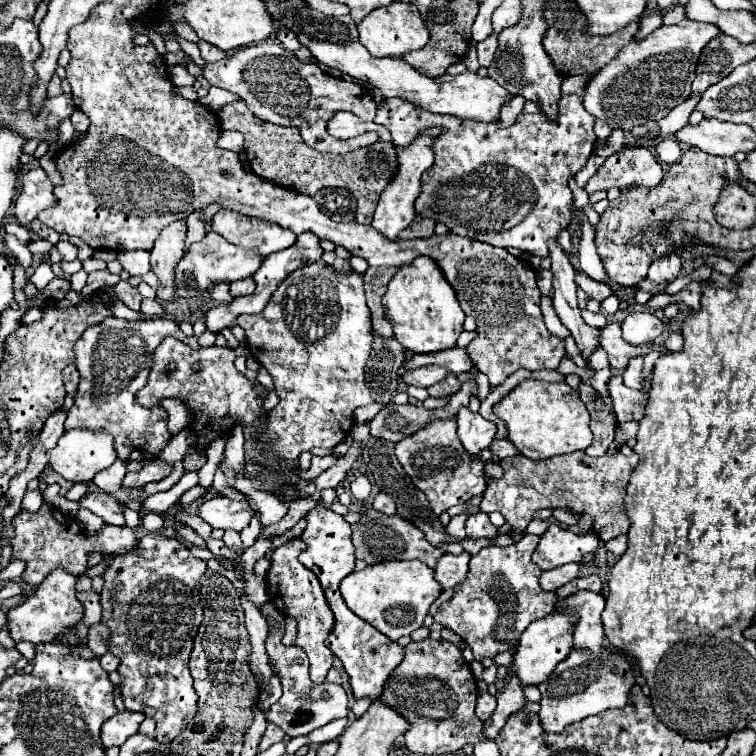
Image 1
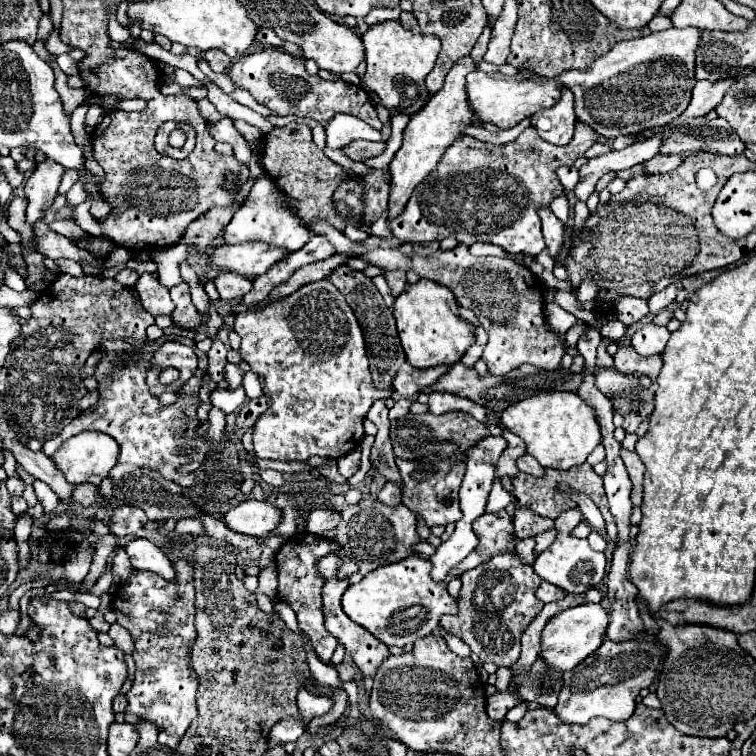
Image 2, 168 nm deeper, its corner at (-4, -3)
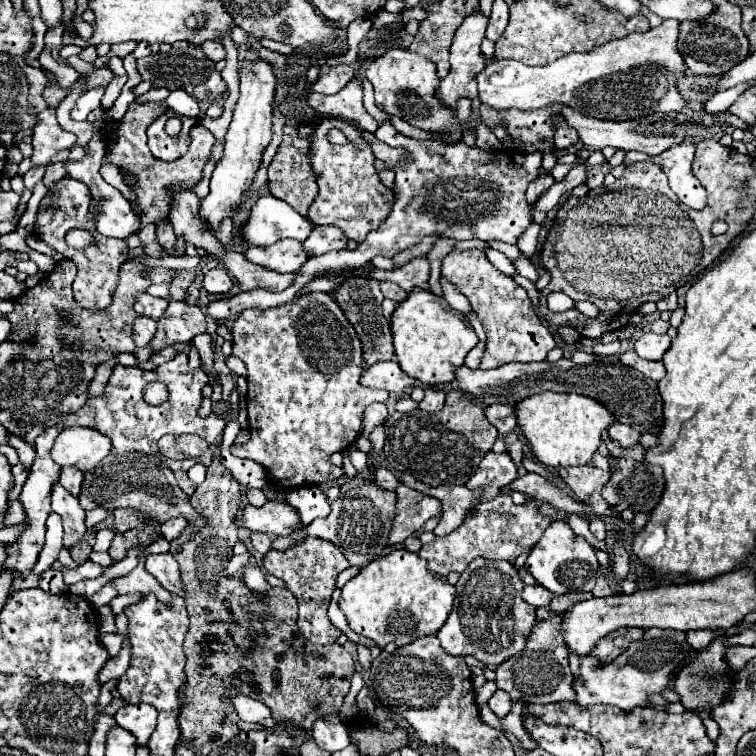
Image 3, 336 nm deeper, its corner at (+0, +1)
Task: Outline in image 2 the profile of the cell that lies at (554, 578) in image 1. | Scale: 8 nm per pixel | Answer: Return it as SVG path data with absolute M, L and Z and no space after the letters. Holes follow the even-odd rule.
M542 580L540 588L536 590L536 596L538 596L538 600L542 600L542 602L554 602L554 600L562 600L562 598L566 596L566 592L564 592L564 590L558 590L558 586L548 584L546 580Z

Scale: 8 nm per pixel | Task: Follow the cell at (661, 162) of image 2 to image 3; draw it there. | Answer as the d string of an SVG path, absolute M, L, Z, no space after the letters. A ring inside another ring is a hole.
M688 138L686 142L676 144L658 156L648 156L642 152L628 152L626 164L630 166L638 160L650 160L650 162L658 164L664 170L664 174L668 176L669 186L678 196L678 200L682 204L686 204L688 208L702 210L706 206L706 190L702 188L702 184L694 178L694 174L690 170L694 152L696 152L696 142L692 138Z

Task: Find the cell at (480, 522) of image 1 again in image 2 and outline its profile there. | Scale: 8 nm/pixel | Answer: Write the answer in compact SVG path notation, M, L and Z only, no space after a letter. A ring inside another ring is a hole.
M502 510L498 514L488 514L488 512L482 514L474 522L474 532L480 542L474 548L474 552L468 554L468 558L462 560L462 564L456 566L456 570L452 572L454 576L460 576L462 572L476 568L480 562L484 562L496 554L514 552L512 516L506 510Z

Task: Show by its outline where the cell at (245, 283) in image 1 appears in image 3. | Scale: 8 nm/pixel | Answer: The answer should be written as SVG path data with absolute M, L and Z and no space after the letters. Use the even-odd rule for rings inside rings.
M222 266L208 270L208 272L204 274L204 278L202 278L202 288L204 288L208 294L226 296L232 286L234 286L232 276L230 276Z

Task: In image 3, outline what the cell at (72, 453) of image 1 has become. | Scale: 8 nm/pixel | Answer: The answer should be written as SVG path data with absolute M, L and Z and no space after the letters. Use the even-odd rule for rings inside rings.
M64 428L52 446L52 458L60 466L76 466L82 472L92 470L108 454L110 438L94 428Z

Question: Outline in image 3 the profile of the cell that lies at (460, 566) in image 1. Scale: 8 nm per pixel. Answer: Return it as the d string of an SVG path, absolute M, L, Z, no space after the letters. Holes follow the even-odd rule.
M488 452L486 458L482 460L478 472L468 480L468 488L484 488L486 496L480 502L492 500L494 496L498 496L498 490L506 484L510 484L512 480L518 478L518 468L512 462L510 454L494 454Z

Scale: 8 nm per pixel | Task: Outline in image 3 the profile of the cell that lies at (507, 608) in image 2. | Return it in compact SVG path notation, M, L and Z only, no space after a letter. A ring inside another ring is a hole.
M476 558L456 584L454 608L436 634L442 648L452 656L472 656L488 666L498 666L526 646L526 638L536 622L536 608L522 600L522 580L516 568L504 560Z

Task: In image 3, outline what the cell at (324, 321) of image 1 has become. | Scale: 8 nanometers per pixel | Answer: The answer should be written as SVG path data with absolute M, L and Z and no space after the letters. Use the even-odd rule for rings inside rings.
M314 292L302 296L296 304L270 310L244 310L232 326L232 336L232 356L240 358L248 368L246 406L252 438L246 444L234 444L230 452L264 466L270 484L282 490L318 486L340 478L344 468L336 468L330 462L330 456L334 452L344 452L354 444L364 408L372 402L386 402L390 396L386 390L360 384L364 372L362 346L340 306L328 294Z

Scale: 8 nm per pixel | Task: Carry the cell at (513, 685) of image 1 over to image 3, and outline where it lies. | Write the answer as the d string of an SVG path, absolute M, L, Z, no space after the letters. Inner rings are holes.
M566 594L566 596L554 596L552 600L552 608L556 612L568 612L574 604L582 602L582 600L590 600L592 596L582 596L582 594Z

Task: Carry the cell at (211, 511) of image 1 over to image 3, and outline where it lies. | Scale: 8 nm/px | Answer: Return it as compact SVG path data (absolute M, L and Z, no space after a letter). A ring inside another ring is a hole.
M270 500L262 508L246 506L240 524L252 532L288 536L300 526L300 514L284 500Z

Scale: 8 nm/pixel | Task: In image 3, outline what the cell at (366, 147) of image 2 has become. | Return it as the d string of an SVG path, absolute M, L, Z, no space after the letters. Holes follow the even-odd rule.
M324 118L316 126L316 134L310 140L310 164L318 182L318 196L308 210L310 222L338 226L348 238L356 240L358 244L362 242L362 238L366 238L370 230L376 230L386 220L386 214L390 214L394 192L380 182L378 172L372 166L374 161L374 154L366 140L362 140L360 130L356 130L344 118ZM330 128L342 130L348 138L348 144L332 146L326 140Z

